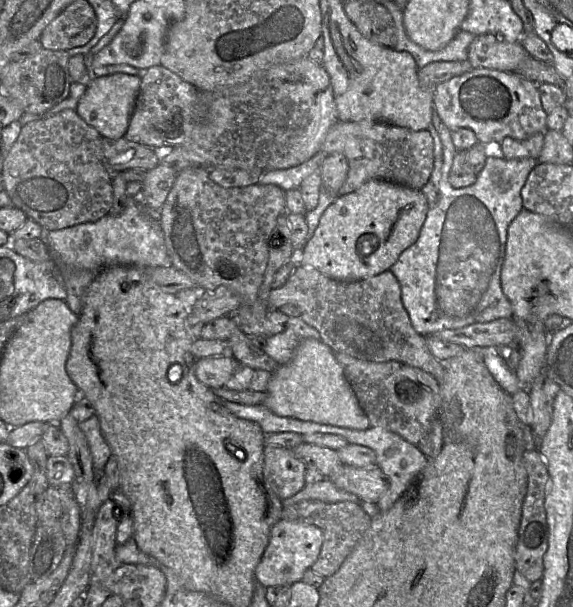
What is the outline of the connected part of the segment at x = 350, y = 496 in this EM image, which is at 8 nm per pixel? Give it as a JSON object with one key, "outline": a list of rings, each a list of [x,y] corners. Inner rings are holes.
{"outline":[[[328,478],[313,484],[306,484],[300,492],[281,501],[283,506],[291,506],[307,500],[319,500],[327,503],[340,501],[360,502],[355,494],[339,489],[333,481]]]}

